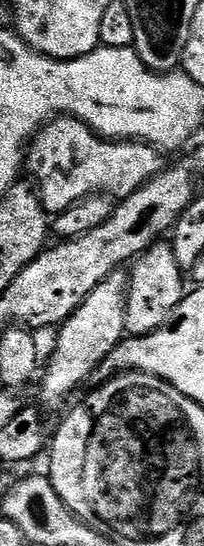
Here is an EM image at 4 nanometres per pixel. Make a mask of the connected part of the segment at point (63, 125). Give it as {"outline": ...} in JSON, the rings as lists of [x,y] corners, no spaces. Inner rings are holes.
{"outline":[[[64,114],[58,115],[56,118],[49,121],[36,136],[33,137],[27,148],[27,172],[30,172],[32,183],[35,185],[38,192],[41,194],[41,205],[45,207],[45,211],[50,214],[65,212],[71,206],[75,206],[79,201],[86,200],[89,196],[111,196],[114,201],[120,202],[126,200],[131,194],[135,194],[135,190],[139,190],[151,178],[155,178],[166,167],[167,161],[164,160],[162,153],[153,145],[144,143],[140,140],[107,140],[100,136],[98,132],[92,132],[83,121],[72,116]]]}

